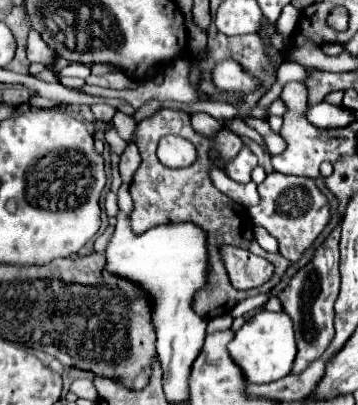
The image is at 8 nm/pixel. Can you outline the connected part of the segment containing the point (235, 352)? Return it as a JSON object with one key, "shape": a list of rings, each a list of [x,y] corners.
{"shape":[[[261,310],[243,324],[243,328],[229,342],[227,350],[233,362],[241,368],[245,382],[249,384],[275,382],[291,372],[291,366],[297,354],[293,324],[285,312],[263,312]]]}

